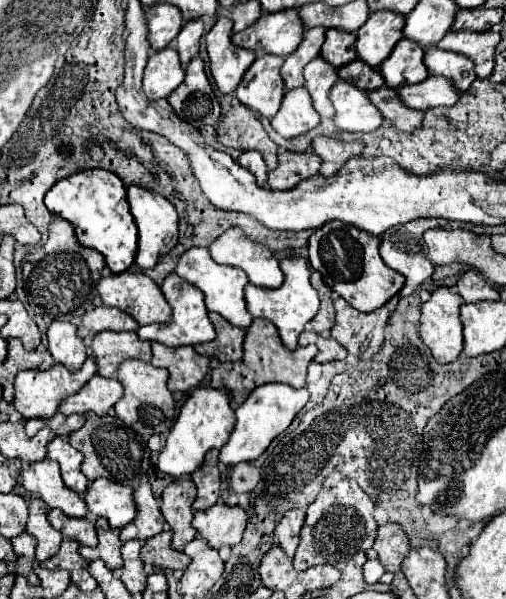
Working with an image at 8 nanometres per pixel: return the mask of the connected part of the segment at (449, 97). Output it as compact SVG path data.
M428 76L424 82L412 86L402 86L398 90L398 96L408 108L420 112L436 106L452 106L460 98L460 94L452 90L452 82L436 76Z

